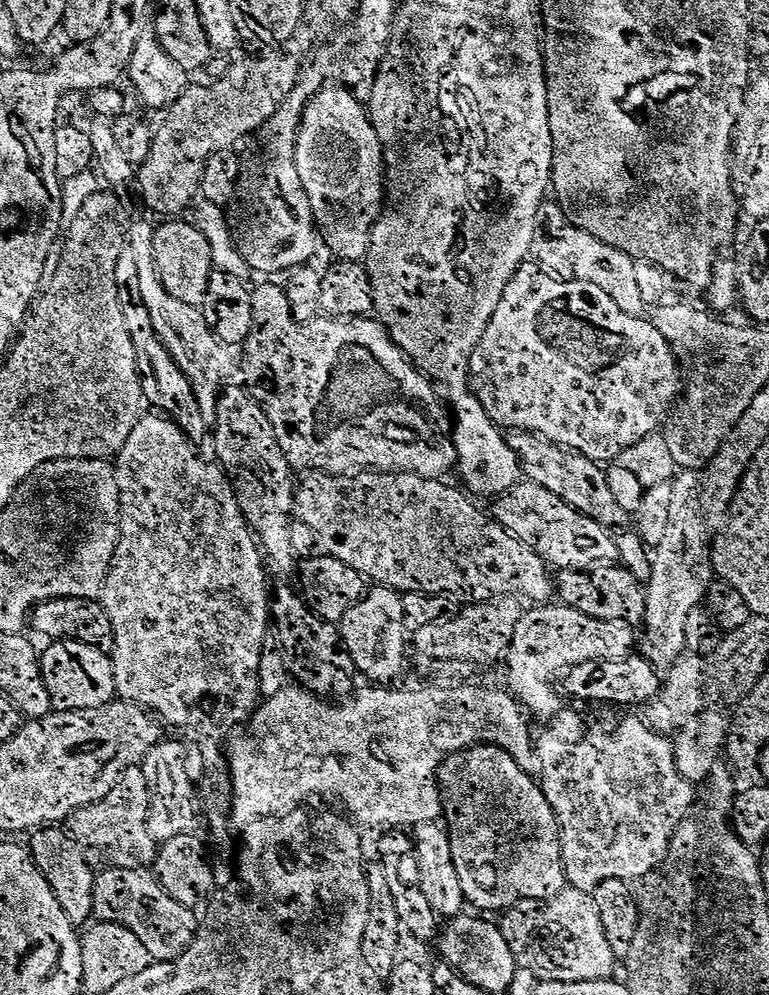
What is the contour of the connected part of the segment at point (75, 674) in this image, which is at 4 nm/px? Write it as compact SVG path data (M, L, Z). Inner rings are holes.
M56 638L39 657L39 672L50 700L60 710L99 710L115 701L116 670L112 667L112 657L103 648L95 648L85 640Z

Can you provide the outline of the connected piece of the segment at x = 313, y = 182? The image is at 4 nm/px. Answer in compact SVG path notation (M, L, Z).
M333 79L319 88L305 104L300 115L300 136L296 139L296 161L316 207L316 227L319 235L336 251L337 257L363 257L368 251L368 239L376 211L384 201L384 155L376 123L372 121L370 104L349 81Z

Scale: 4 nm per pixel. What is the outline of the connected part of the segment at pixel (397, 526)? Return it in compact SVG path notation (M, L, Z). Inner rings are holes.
M357 474L351 478L312 478L303 485L300 493L300 510L303 519L305 521L308 519L309 526L324 539L324 544L328 547L325 549L331 555L342 558L342 562L346 562L360 572L364 572L367 574L368 579L377 585L385 584L388 587L385 589L395 590L400 594L405 594L404 592L420 592L416 594L424 598L453 596L454 599L461 600L464 606L519 602L521 605L531 606L533 609L539 610L545 606L555 605L562 592L562 580L554 571L552 565L547 564L529 544L522 542L522 538L515 536L504 525L504 521L499 515L491 516L482 505L475 504L462 489L455 488L456 486L452 482L424 480L420 476L405 476L403 474Z

